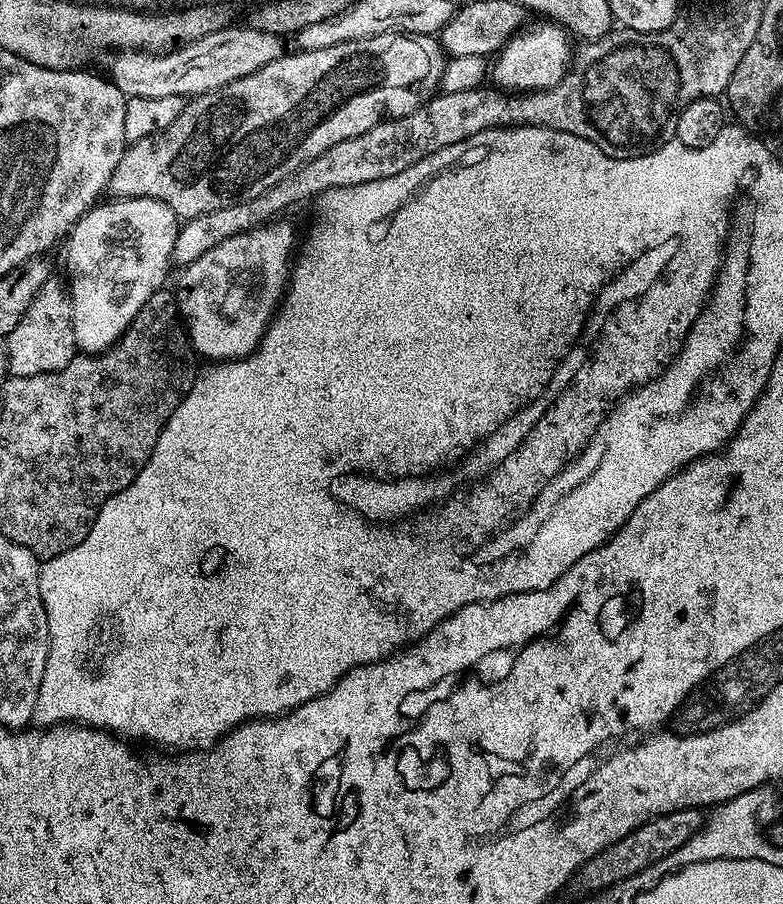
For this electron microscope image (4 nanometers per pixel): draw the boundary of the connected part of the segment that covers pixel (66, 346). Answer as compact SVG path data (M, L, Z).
M53 274L38 290L26 306L26 314L14 326L12 333L6 338L8 345L8 370L14 376L33 376L57 372L71 362L77 355L76 339L72 329L72 294L67 283L64 284Z

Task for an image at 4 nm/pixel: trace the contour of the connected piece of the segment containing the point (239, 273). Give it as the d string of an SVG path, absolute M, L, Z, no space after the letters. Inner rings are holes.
M268 222L263 226L249 229L252 244L248 244L248 232L244 232L246 250L250 246L250 250L246 252L246 258L244 260L236 258L234 262L230 260L230 264L228 260L218 260L218 264L214 266L218 268L218 272L214 270L214 276L212 276L212 270L208 270L208 276L204 276L204 278L210 278L210 282L206 284L210 288L208 290L204 288L204 294L192 296L190 300L192 310L190 310L190 319L186 321L186 331L189 340L192 341L193 353L197 357L205 356L205 361L208 362L238 360L242 356L249 356L259 346L265 330L268 329L266 316L271 316L270 306L273 306L274 300L279 300L278 294L285 294L286 288L282 282L287 281L290 276L287 267L280 267L289 263L294 252L294 248L286 248L285 254L282 250L284 244L278 244L278 246L270 244L268 248L272 250L260 250L268 242L286 240L286 244L294 244L294 232L291 226L276 223ZM258 264L262 266L262 270L258 270ZM230 276L234 278L234 288L230 288ZM250 288L256 288L256 290L250 290Z

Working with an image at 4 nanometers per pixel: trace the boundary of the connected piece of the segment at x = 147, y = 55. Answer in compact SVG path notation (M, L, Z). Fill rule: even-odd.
M225 26L188 44L171 50L126 50L117 58L110 79L125 97L166 98L166 94L195 98L218 90L282 55L281 37L271 36L247 26Z

